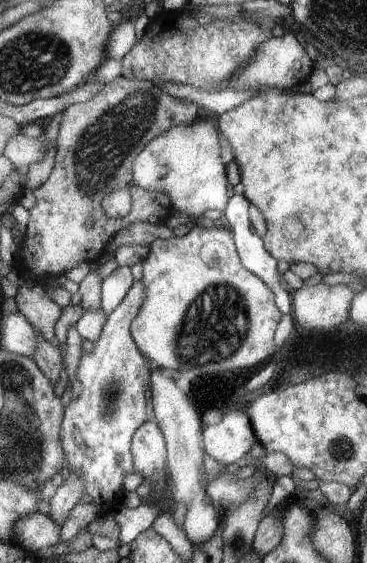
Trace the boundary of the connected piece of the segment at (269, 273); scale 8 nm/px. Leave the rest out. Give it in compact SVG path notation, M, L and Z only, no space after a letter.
M232 194L230 200L228 200L228 206L226 206L226 210L224 210L224 218L226 218L228 226L230 226L230 232L234 234L234 242L236 242L240 260L242 260L242 264L244 264L244 268L246 268L248 272L256 274L258 278L262 278L262 282L266 282L266 284L270 286L272 296L274 296L274 306L276 306L276 310L282 312L282 314L290 314L292 304L290 304L290 296L288 296L288 292L286 292L286 282L284 282L282 276L278 276L278 272L276 272L276 262L278 262L278 260L272 258L272 256L264 250L262 238L260 238L256 232L250 230L252 224L250 224L250 212L248 212L248 208L250 208L250 202L248 202L248 198L246 198L244 194Z

